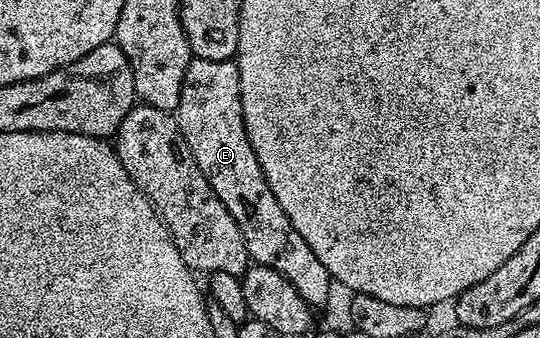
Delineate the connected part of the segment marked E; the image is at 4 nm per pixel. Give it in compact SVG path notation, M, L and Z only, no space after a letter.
M194 57L187 67L187 75L183 75L183 91L179 95L175 116L195 163L199 163L199 171L203 171L207 183L211 183L211 191L219 195L219 203L231 211L231 219L235 219L243 235L243 243L247 243L250 262L271 267L271 271L279 271L279 275L283 275L283 279L287 279L287 283L291 283L311 307L327 304L329 288L334 288L335 282L329 276L327 267L319 263L319 255L307 247L307 239L303 239L303 235L291 227L291 219L287 219L287 211L279 207L279 199L275 199L275 191L271 191L263 175L263 167L259 167L259 159L255 159L255 151L247 139L236 60L216 61Z

